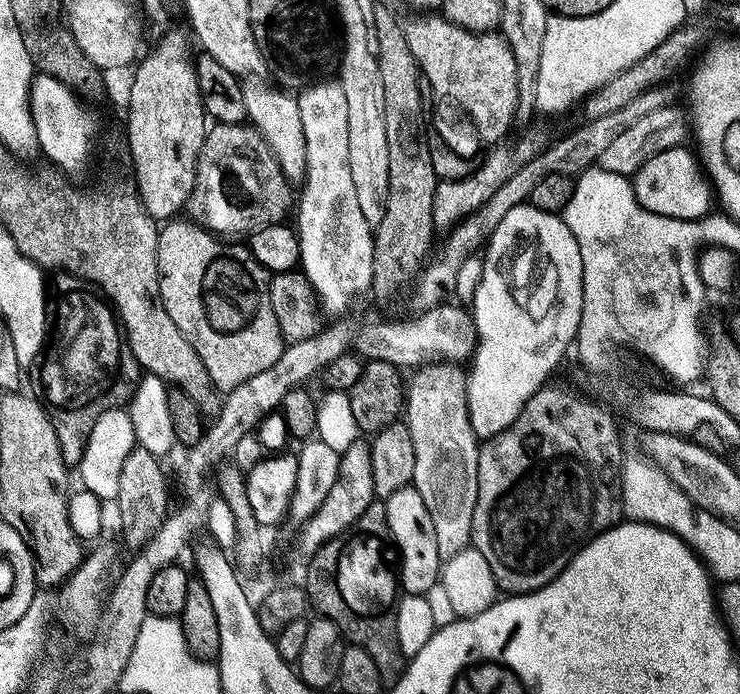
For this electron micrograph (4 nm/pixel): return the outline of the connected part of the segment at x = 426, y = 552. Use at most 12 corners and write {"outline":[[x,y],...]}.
{"outline":[[414,486],[383,501],[398,583],[427,596],[440,583],[434,522]]}

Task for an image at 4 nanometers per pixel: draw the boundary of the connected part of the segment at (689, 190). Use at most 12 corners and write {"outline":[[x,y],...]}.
{"outline":[[687,147],[654,154],[631,177],[646,210],[701,220],[714,189]]}

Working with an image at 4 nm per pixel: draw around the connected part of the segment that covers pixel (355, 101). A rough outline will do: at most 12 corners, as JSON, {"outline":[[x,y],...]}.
{"outline":[[368,24],[338,28],[350,174],[362,214],[386,214],[390,158]]}

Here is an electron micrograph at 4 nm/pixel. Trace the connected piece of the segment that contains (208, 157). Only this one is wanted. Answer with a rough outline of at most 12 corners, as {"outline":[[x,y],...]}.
{"outline":[[213,123],[187,215],[228,238],[285,223],[289,177],[251,123]]}

